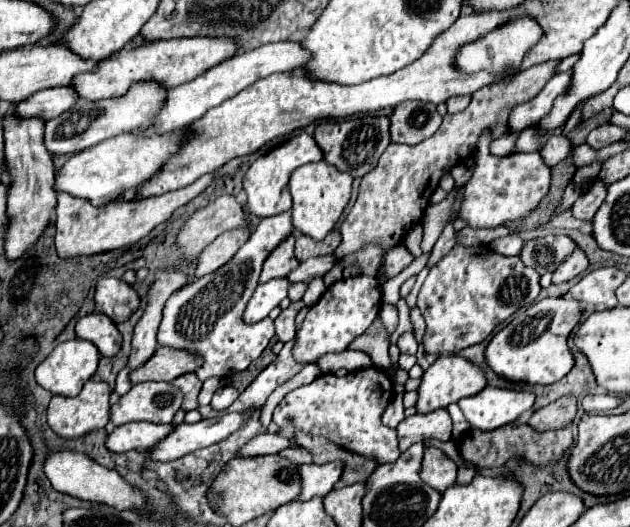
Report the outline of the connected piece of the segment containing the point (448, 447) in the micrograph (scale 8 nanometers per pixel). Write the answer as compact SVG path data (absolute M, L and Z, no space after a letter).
M427 439L427 441L425 441L425 447L432 446L441 449L450 459L452 459L457 464L457 466L467 465L476 469L476 466L469 462L466 462L460 456L456 445L452 441L441 442L436 439Z

